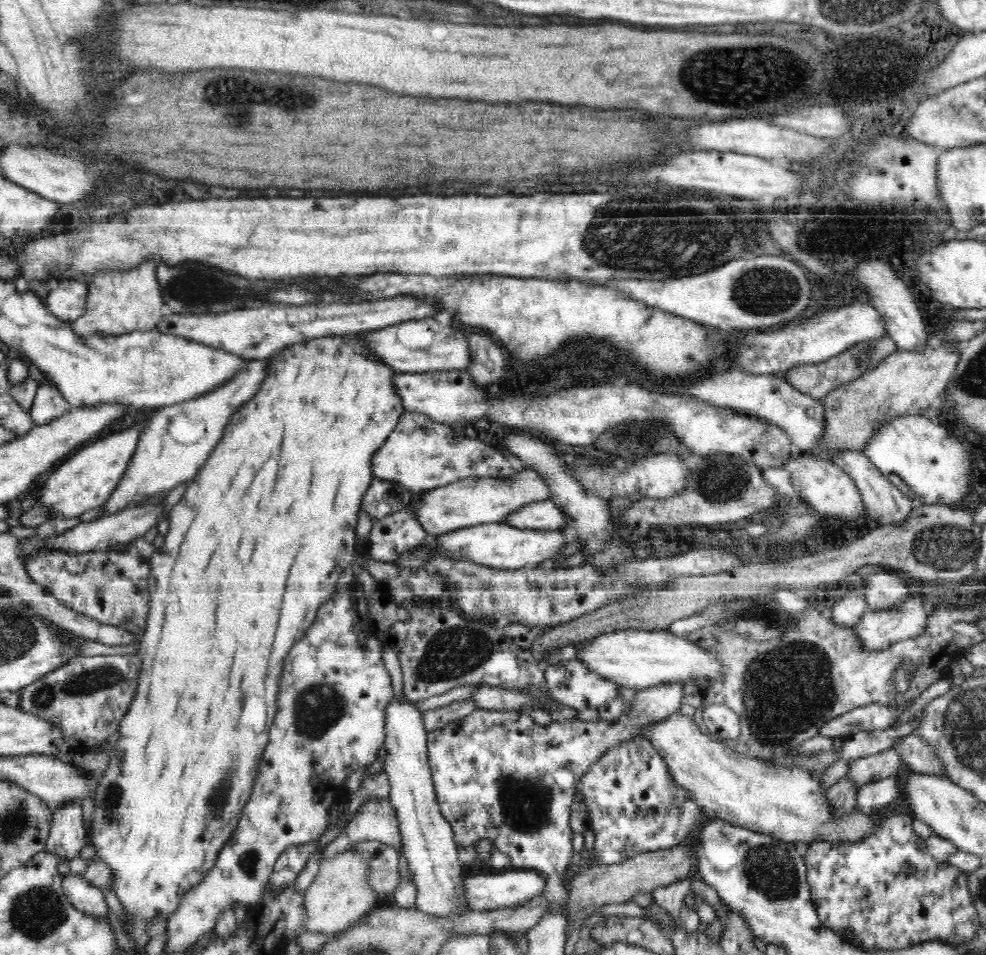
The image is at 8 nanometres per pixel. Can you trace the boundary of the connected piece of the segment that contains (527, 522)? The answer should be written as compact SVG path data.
M542 500L519 508L504 522L519 530L566 531L567 512L549 500Z

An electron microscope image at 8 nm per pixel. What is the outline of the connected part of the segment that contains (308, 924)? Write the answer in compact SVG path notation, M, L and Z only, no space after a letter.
M351 849L322 862L312 884L304 892L304 924L301 928L306 933L335 934L373 910L379 896L367 884L368 869L367 862Z

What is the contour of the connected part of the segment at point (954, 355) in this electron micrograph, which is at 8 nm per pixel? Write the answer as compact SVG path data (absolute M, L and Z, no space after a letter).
M942 341L937 344L931 342L927 348L920 351L896 350L860 378L845 382L827 392L821 399L824 430L820 436L820 446L810 450L808 456L836 464L836 458L839 456L836 453L864 454L872 436L876 435L876 430L882 424L889 424L890 420L898 416L920 415L921 410L930 406L931 400L946 390L960 357L958 342L954 341Z

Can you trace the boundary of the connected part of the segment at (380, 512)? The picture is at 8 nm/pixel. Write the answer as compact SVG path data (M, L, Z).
M373 480L361 502L361 510L374 519L383 520L406 508L414 492L392 481Z

